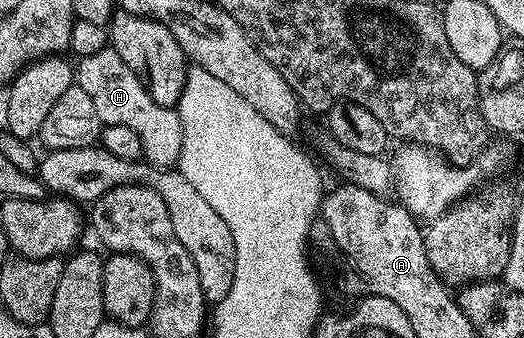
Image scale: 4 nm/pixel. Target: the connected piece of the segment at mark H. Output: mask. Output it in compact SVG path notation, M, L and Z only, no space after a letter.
M107 48L100 52L92 52L92 56L81 59L76 66L76 84L84 88L84 92L88 92L92 105L96 108L96 116L100 116L103 124L125 124L128 128L132 128L132 132L136 132L136 136L140 136L142 158L150 165L170 168L177 163L182 143L182 125L177 109L156 104L156 100L152 100L152 96L146 91L145 82L136 76L136 72L132 72L132 68L128 68L128 64L124 64L124 60L120 60L120 56L114 49Z

